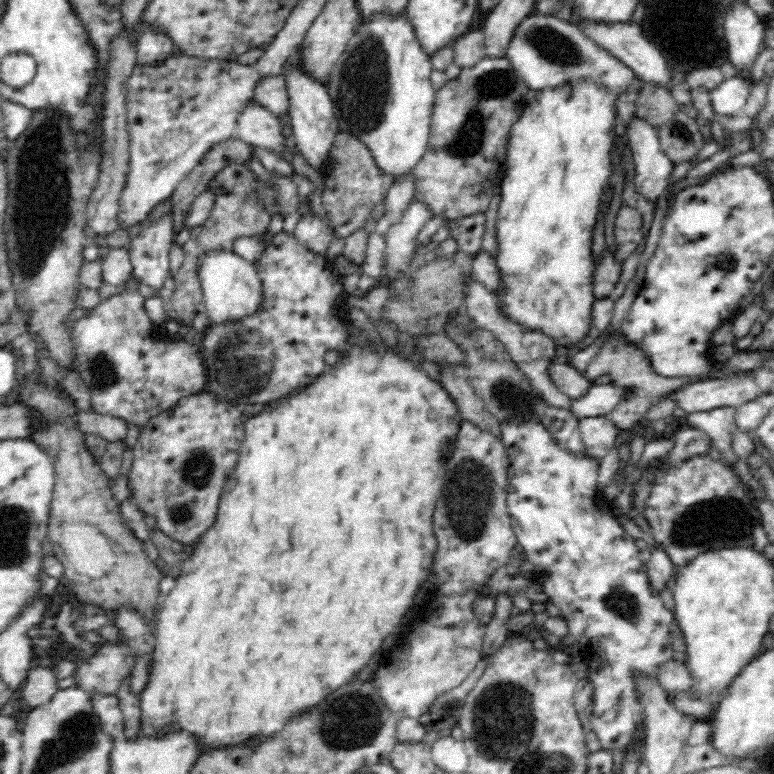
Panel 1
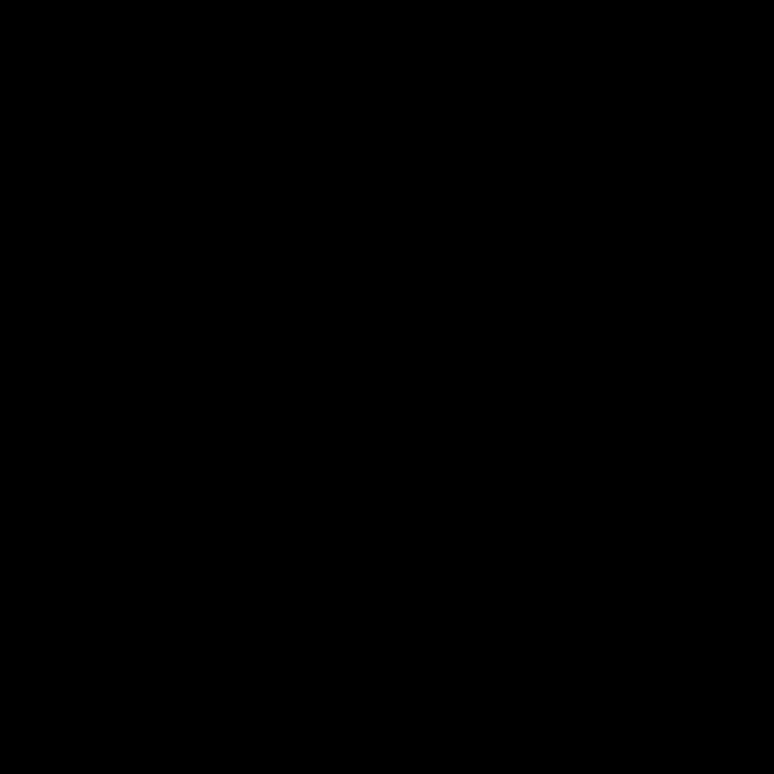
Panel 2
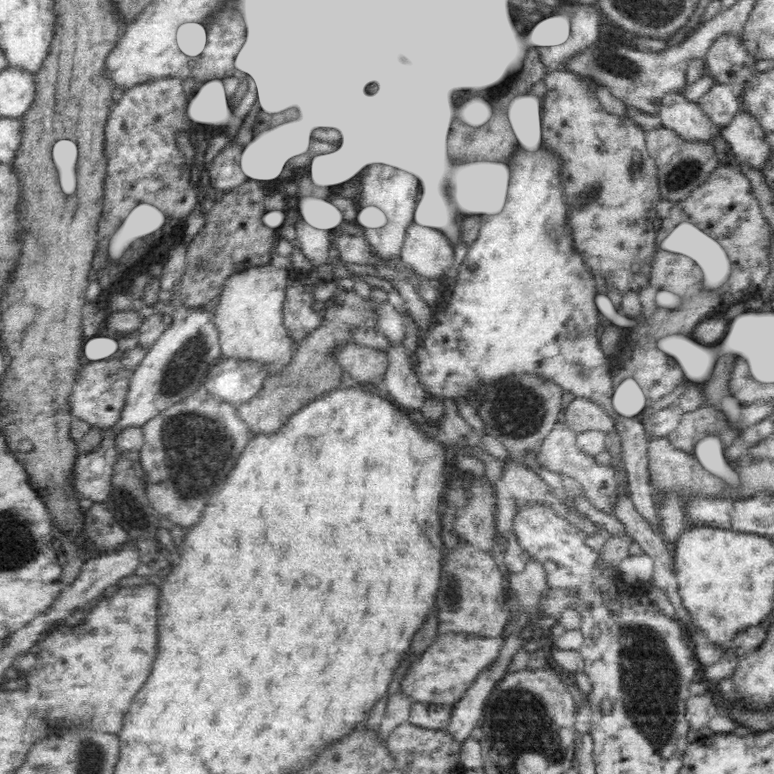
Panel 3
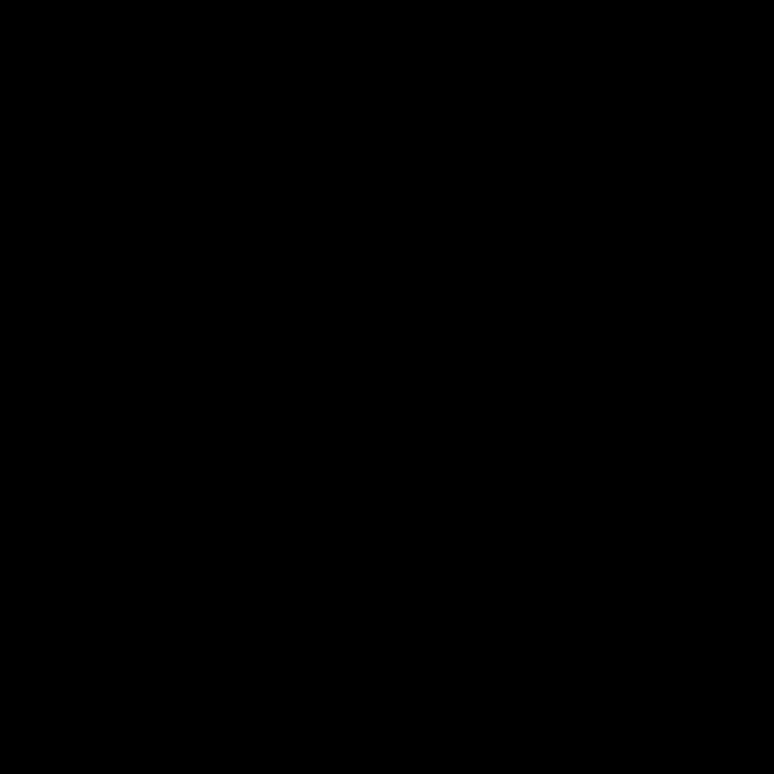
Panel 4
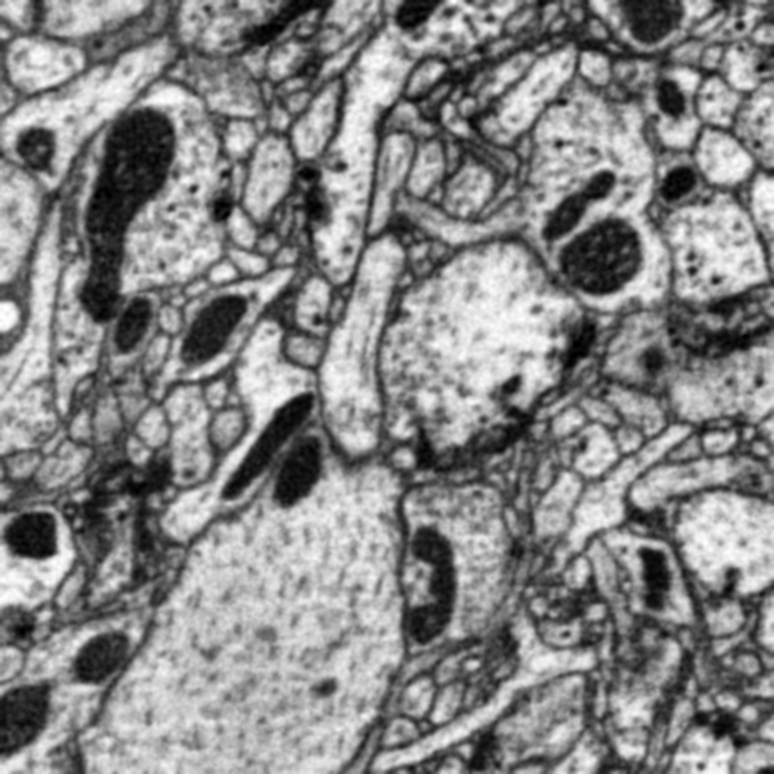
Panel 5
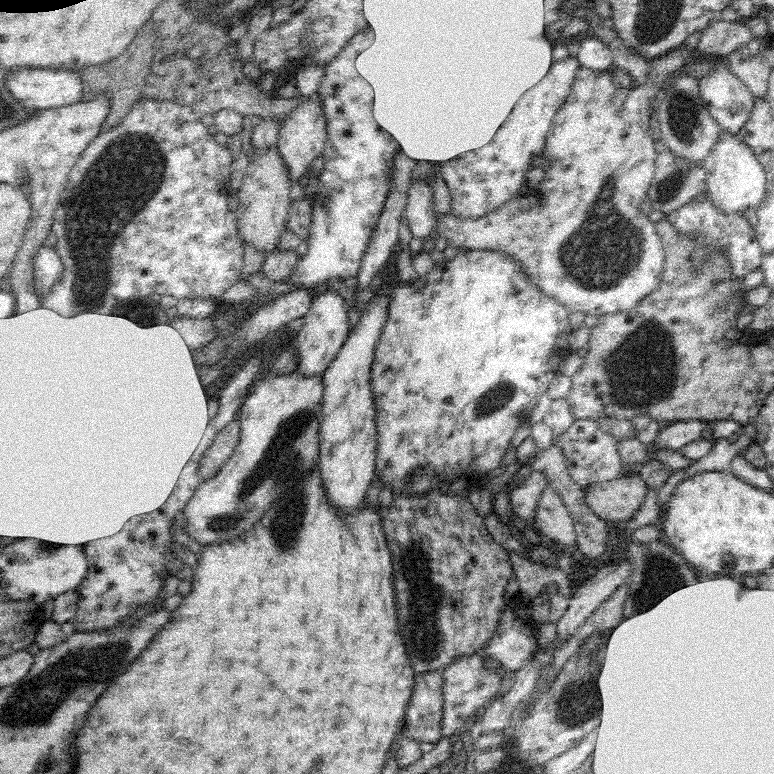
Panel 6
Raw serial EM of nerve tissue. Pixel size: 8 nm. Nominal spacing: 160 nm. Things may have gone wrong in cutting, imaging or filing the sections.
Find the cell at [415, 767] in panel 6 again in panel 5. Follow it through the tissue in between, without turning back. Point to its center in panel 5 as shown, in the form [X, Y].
[447, 705]

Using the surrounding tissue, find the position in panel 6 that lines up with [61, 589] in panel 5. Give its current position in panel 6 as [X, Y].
[68, 595]

